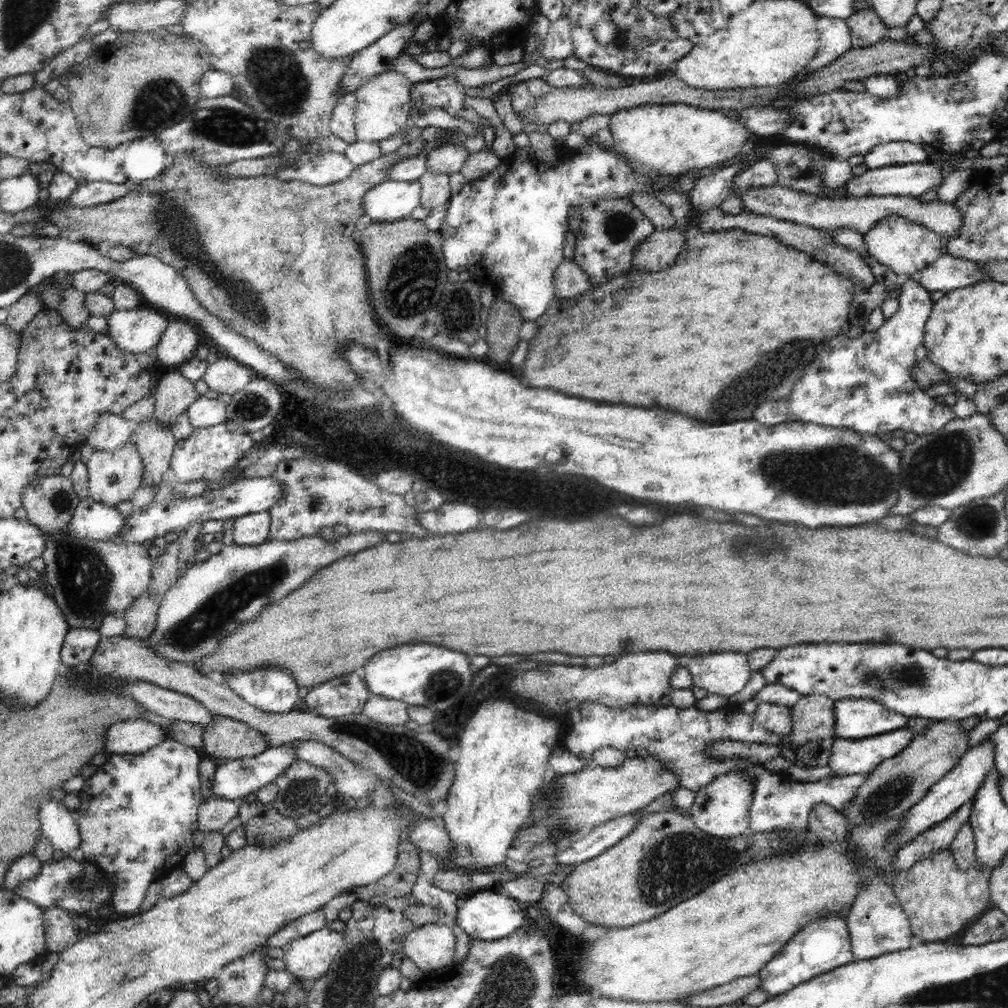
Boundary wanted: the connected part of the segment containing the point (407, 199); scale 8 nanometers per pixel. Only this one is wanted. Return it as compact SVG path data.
M387 180L364 194L363 215L370 218L371 224L392 223L409 218L412 210L421 206L421 202L419 180Z

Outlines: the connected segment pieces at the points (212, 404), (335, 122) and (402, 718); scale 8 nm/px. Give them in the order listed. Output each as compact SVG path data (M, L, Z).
M201 395L186 410L194 429L208 428L226 421L226 412L226 398L210 399Z
M354 93L340 97L332 110L329 129L331 134L342 138L349 144L356 141L356 123L354 120L357 98Z
M371 694L363 714L377 724L405 726L409 721L408 704Z

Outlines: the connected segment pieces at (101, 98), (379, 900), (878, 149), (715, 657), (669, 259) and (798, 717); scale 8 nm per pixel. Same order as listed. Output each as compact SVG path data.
M158 28L152 30L152 32L121 32L114 42L96 48L92 56L89 56L86 60L83 60L78 64L68 67L59 76L59 80L61 84L70 91L71 95L69 96L68 101L71 104L71 109L76 115L78 129L81 132L85 143L96 148L112 150L113 148L120 146L120 144L139 139L140 137L149 137L152 136L152 134L156 134L157 136L160 131L178 124L178 122L184 120L188 114L192 114L192 110L194 110L194 106L196 106L196 102L198 102L198 96L200 96L200 80L203 74L210 70L210 51L208 51L208 47L203 45L200 40L196 40L192 38L192 36L184 34L172 34L166 31L166 29Z
M406 835L400 837L398 858L392 872L367 886L354 888L357 900L380 906L388 899L400 898L410 893L420 874L420 853L421 850Z
M908 141L877 144L865 156L865 164L870 170L886 166L906 166L906 164L926 164L929 156L922 146Z
M720 652L690 657L685 660L694 686L710 694L734 696L750 680L752 668L748 654Z
M654 230L644 242L634 250L631 260L632 270L658 272L660 268L670 268L680 251L684 251L687 234L682 230Z
M808 695L791 707L789 738L798 746L833 736L836 724L834 701L824 695Z

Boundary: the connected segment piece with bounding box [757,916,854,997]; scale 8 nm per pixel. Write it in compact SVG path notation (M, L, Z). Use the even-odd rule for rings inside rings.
M819 917L802 928L798 934L794 934L786 946L757 972L761 980L761 985L757 989L767 992L772 997L784 994L815 976L854 961L851 950L847 918Z

